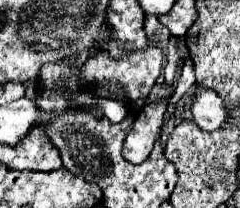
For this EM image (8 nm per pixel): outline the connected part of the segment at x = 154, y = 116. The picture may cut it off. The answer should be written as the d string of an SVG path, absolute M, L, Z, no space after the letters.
M159 99L159 101L151 101L147 103L135 117L135 123L125 139L123 145L123 157L129 163L143 163L151 149L153 149L153 141L159 133L159 127L163 123L163 113L167 107L167 99Z

